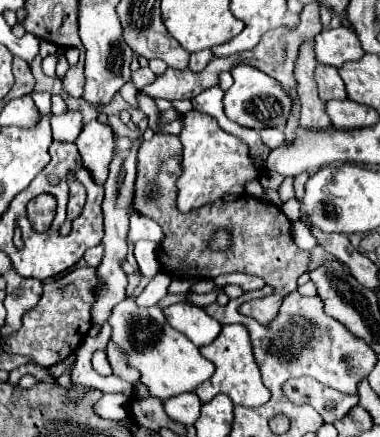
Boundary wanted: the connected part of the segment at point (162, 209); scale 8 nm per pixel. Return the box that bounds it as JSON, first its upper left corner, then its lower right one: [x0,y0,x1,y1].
[132,135,308,297]

